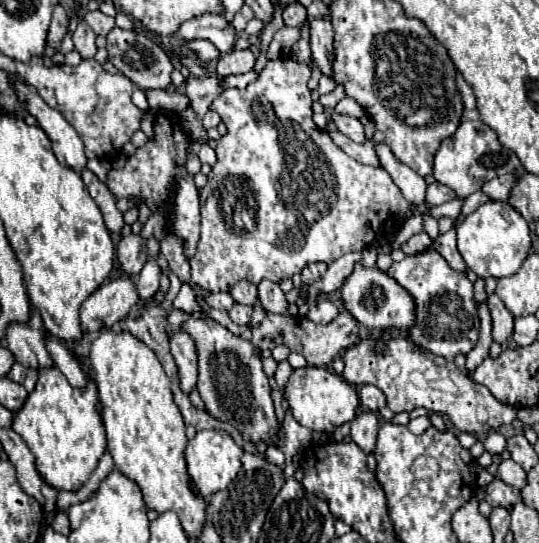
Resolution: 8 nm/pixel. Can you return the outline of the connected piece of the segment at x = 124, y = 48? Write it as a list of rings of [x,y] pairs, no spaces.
[[[114,27],[108,33],[108,61],[122,73],[126,75],[134,85],[138,85],[144,91],[150,89],[166,89],[170,87],[170,73],[172,73],[172,63],[170,57],[164,53],[164,49],[154,43],[146,33],[142,31],[124,31],[120,27]]]

